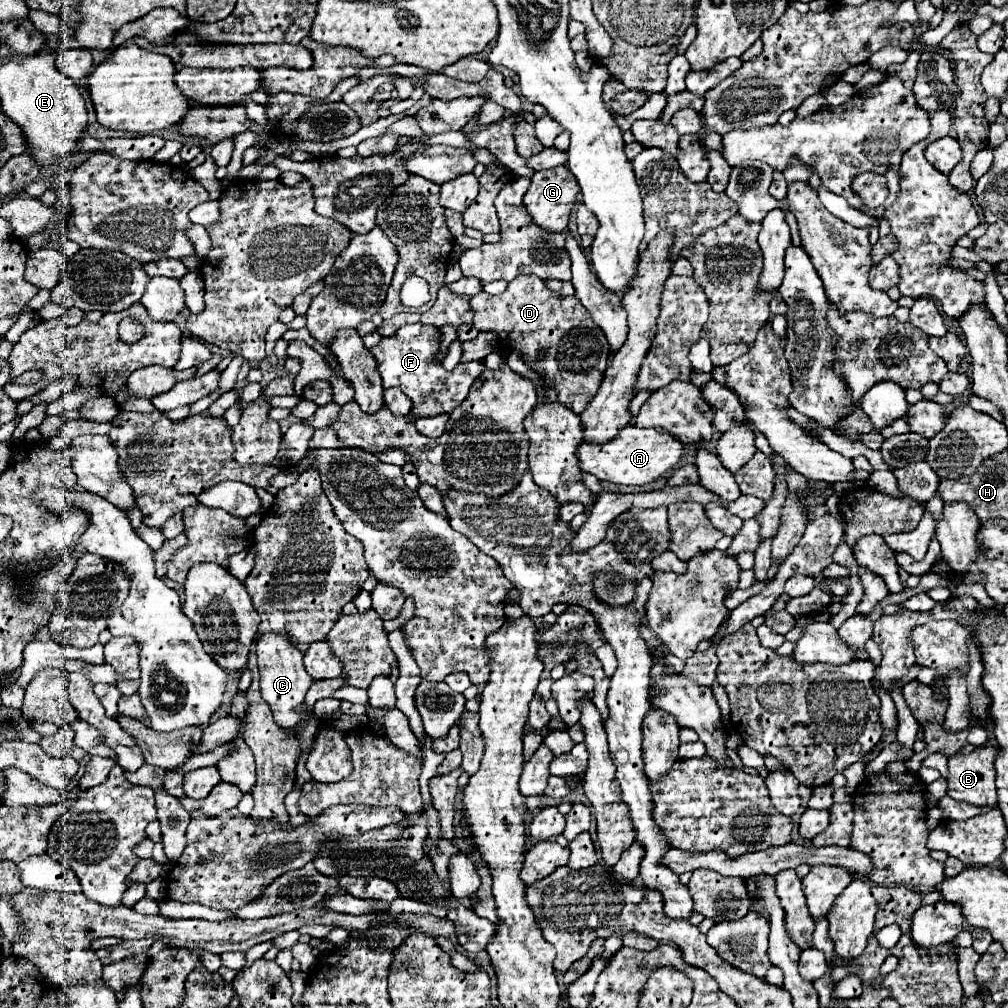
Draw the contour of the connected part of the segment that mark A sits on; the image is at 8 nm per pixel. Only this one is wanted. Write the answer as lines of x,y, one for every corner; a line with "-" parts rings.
626,425
612,441
604,445
582,443
578,453
580,469
592,473
600,481
612,481
618,485
646,485
680,463
684,455
684,443
676,441
676,437
670,433
662,433
660,429
638,429
636,425

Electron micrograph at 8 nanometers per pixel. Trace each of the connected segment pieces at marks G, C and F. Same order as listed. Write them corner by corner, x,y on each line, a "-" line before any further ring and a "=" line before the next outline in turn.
554,167
546,171
536,171
532,175
530,189
524,195
524,207
528,215
532,217
534,225
540,225
540,229
550,233
562,233
568,227
568,215
572,209
572,203
576,201
580,187
576,183
576,177
566,167
=
264,633
256,639
258,669
260,669
260,689
264,701
270,705
274,719
284,729
296,729
306,713
304,695
312,683
312,677
304,669
304,653
292,643
292,639
280,633
=
412,323
404,325
396,331
392,337
384,337
378,347
372,349
372,355
378,361
378,371
386,387
398,387
402,393
406,393
414,407
412,413
416,417
428,417
438,413
452,413
454,407
458,407
466,395
474,379
486,369
482,361
470,361
470,363
458,363
454,371
446,371
440,363
436,363
432,357
438,351
438,339
440,329
434,329
424,323

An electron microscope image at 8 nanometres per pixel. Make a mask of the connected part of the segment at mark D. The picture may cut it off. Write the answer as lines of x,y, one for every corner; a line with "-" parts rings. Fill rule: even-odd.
520,275
514,281
508,283
506,291
500,295
488,295
478,293
472,297
472,309
476,309
474,315
474,327
478,331
492,331
498,335
500,347
506,351
516,351
522,355
524,363
536,371
546,385
550,385
548,399
566,405
576,415
580,415
592,397
596,395
596,389
600,387
600,381
604,377
606,359
608,359
608,341
602,333
602,329
592,321
590,313
582,307
582,303
576,297
560,297
546,289
544,281
536,275

